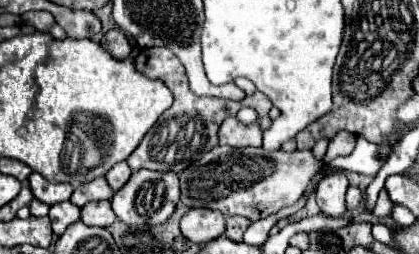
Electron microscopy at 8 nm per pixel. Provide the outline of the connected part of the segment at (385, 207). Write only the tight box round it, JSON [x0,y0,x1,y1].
[373,189,393,217]

